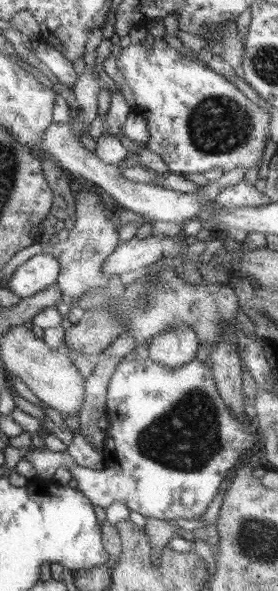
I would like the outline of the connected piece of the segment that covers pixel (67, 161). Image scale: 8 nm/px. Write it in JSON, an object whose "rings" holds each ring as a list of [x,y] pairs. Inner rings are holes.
{"rings":[[[51,122],[51,126],[47,126],[41,134],[41,147],[46,156],[54,159],[65,171],[75,177],[84,177],[91,185],[97,187],[103,194],[107,193],[113,198],[120,209],[131,209],[136,214],[147,215],[155,222],[163,221],[165,223],[177,222],[183,223],[187,220],[197,219],[197,215],[207,202],[215,201],[219,196],[221,188],[227,185],[235,185],[239,183],[247,173],[247,168],[239,166],[234,170],[224,172],[221,177],[215,181],[211,181],[209,185],[203,185],[195,193],[183,193],[171,189],[147,184],[143,182],[132,182],[125,178],[118,165],[104,163],[99,157],[91,151],[88,151],[79,141],[70,124],[57,124]]]}

